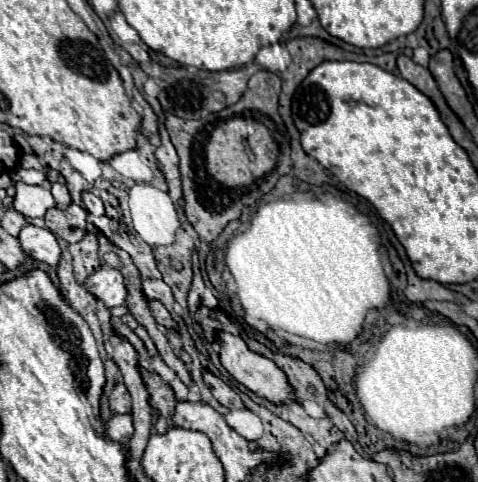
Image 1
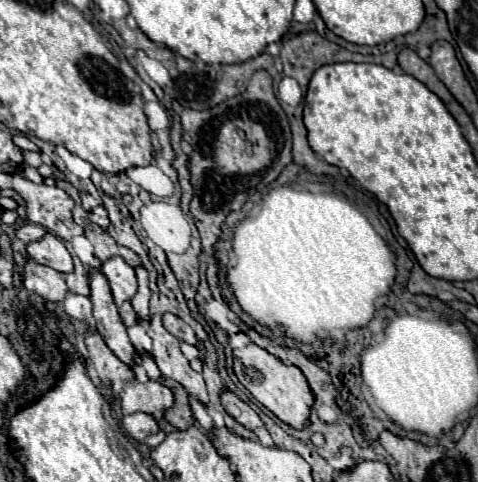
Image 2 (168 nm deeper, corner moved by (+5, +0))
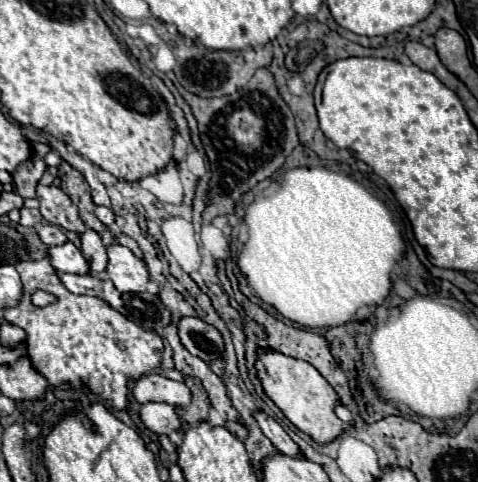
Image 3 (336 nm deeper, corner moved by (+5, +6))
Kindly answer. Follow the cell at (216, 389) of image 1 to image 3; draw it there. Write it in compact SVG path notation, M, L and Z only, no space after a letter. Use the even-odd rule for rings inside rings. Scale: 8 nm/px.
M257 412L257 414L255 414L255 420L259 422L263 434L275 444L275 448L277 448L281 454L291 456L291 458L301 456L299 446L289 438L289 434L287 434L271 416L267 416L265 412Z

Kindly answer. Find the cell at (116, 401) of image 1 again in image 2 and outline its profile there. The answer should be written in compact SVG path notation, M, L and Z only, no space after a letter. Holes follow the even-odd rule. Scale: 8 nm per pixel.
M149 380L147 384L139 382L127 382L123 386L121 394L121 412L133 414L133 412L163 412L173 404L173 392L165 386L161 386L155 380Z

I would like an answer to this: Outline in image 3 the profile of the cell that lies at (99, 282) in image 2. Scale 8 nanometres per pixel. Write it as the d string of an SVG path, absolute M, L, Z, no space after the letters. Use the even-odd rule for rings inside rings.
M87 228L81 234L81 252L83 252L83 256L87 256L87 260L91 264L91 274L93 276L99 276L107 268L105 246L101 242L101 236L95 230Z

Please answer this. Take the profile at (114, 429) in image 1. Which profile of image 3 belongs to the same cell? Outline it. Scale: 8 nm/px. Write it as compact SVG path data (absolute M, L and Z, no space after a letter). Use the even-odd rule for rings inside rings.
M147 402L141 408L141 422L155 434L173 434L181 428L181 418L175 406L165 402Z

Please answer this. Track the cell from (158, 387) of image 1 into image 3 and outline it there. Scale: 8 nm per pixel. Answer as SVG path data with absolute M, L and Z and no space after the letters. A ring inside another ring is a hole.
M189 376L189 378L185 378L185 384L191 388L193 400L191 400L191 404L189 404L187 408L179 408L177 412L179 412L179 416L181 416L187 424L195 426L195 424L199 424L199 422L203 422L203 420L209 418L211 402L209 402L209 396L207 396L203 384L201 384L197 378Z

